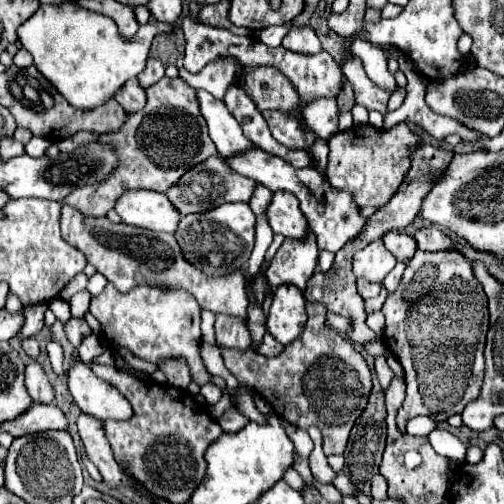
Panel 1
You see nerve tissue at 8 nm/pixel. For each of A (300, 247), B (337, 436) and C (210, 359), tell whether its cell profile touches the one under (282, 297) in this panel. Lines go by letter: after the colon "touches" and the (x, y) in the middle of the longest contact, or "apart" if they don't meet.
A: touches (290, 285)
B: touches (303, 327)
C: apart

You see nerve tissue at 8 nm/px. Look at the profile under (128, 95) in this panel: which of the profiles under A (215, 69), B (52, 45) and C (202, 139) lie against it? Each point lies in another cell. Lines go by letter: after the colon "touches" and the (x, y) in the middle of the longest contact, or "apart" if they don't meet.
A: apart
B: touches (123, 85)
C: touches (143, 107)

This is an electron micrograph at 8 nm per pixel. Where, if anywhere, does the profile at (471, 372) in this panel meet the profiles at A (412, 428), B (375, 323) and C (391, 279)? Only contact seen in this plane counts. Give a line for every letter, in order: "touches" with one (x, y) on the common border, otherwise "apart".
A: touches (420, 415)
B: touches (384, 323)
C: touches (400, 280)

